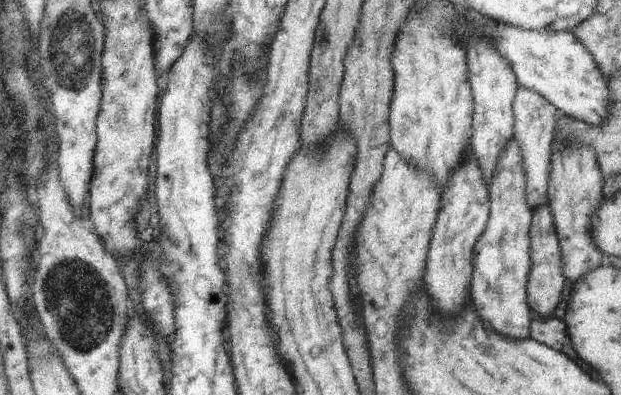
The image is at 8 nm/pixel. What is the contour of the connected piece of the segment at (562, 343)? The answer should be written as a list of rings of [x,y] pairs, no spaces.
[[[552,317],[546,319],[546,321],[532,321],[532,325],[530,325],[530,339],[534,339],[534,341],[538,341],[542,345],[548,345],[548,347],[568,355],[584,371],[592,373],[592,367],[578,355],[578,351],[574,351],[574,345],[572,345],[572,339],[568,335],[568,329],[566,329],[564,321],[552,319]]]

